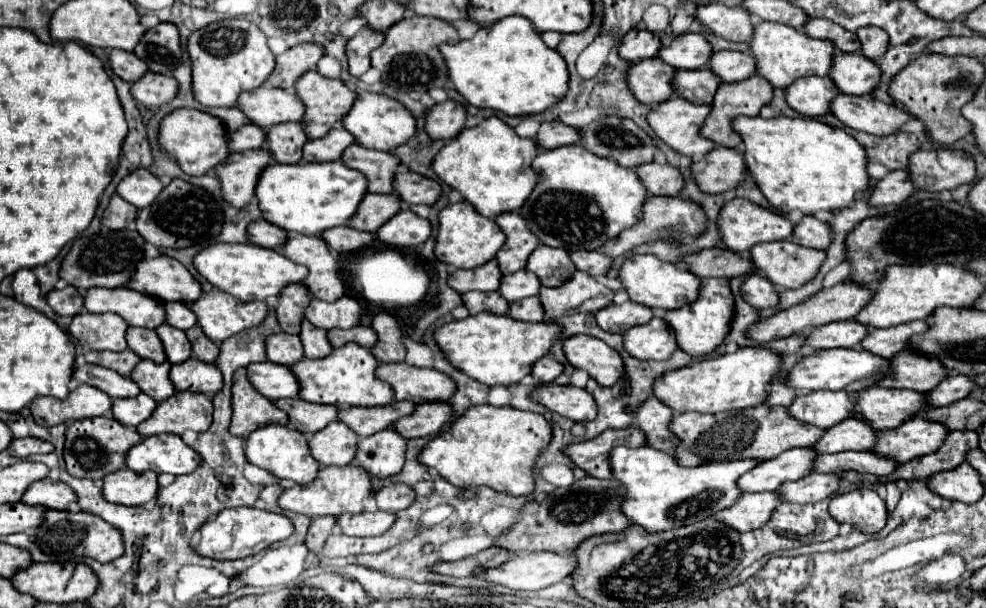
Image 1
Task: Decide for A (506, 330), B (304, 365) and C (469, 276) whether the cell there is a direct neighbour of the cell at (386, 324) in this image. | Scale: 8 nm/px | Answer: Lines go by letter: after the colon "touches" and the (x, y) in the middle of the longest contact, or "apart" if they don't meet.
A: apart
B: touches (374, 356)
C: apart

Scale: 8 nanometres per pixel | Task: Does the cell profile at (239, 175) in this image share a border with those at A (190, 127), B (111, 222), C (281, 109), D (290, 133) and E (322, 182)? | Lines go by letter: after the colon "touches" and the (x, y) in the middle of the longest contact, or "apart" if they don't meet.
A: touches (221, 162)
B: apart
C: apart
D: touches (270, 152)
E: touches (259, 177)

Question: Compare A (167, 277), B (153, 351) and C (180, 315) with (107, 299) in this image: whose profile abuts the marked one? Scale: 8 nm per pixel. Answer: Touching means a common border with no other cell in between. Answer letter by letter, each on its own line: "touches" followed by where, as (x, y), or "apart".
A: touches (145, 293)
B: touches (142, 326)
C: touches (164, 312)

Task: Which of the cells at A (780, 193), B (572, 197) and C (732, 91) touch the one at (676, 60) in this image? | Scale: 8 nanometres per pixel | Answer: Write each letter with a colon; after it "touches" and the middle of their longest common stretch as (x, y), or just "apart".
A: apart
B: apart
C: apart

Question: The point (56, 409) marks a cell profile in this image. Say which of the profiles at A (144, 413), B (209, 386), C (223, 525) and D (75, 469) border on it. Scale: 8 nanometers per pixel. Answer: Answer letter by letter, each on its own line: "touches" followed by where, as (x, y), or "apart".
A: touches (111, 406)
B: apart
C: apart
D: touches (89, 417)

